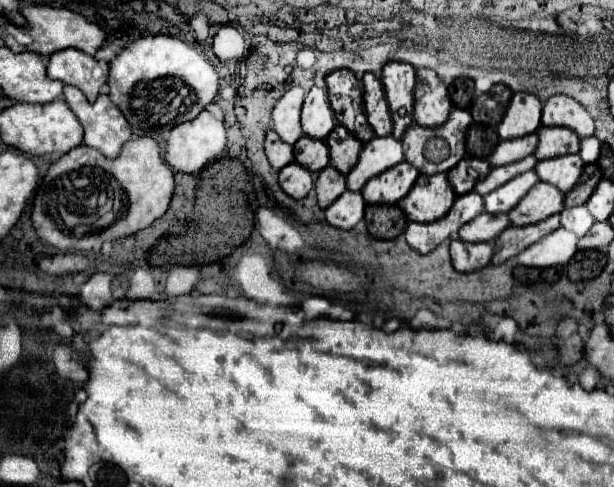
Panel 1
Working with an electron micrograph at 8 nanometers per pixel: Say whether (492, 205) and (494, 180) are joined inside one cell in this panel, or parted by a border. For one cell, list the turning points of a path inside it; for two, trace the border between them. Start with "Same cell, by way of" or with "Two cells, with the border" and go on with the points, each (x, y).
Two cells, with the border (484, 198), (488, 193), (495, 191), (504, 183), (509, 183), (514, 177), (523, 175), (526, 171), (535, 170)

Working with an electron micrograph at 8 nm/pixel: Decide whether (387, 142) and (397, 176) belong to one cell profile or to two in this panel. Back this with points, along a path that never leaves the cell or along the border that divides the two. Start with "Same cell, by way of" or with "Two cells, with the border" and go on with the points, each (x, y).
Two cells, with the border (361, 192), (364, 185), (372, 177), (380, 175), (380, 173), (395, 167), (398, 163), (403, 163), (405, 160)

